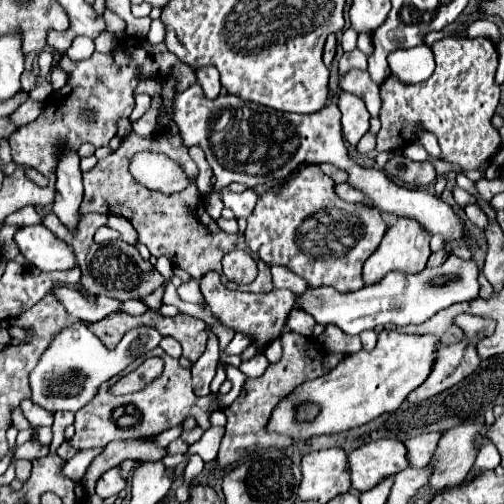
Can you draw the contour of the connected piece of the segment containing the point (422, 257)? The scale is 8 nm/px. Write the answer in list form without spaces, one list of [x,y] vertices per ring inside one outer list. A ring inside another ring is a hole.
[[[399,217],[397,223],[391,225],[389,231],[385,233],[383,245],[379,245],[379,249],[365,261],[365,265],[363,265],[365,285],[377,283],[389,271],[397,271],[397,273],[419,273],[419,271],[423,271],[427,265],[427,259],[431,255],[429,241],[431,241],[431,237],[427,237],[427,233],[423,233],[421,225],[415,225],[415,221],[405,221]]]

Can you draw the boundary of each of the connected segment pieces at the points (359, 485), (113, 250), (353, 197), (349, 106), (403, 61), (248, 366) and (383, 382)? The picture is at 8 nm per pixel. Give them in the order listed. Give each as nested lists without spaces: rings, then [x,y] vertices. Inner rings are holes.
[[[379,439],[349,453],[351,487],[355,491],[369,491],[387,477],[411,467],[407,449],[401,441]]]
[[[47,213],[41,223],[51,229],[51,233],[55,233],[59,239],[63,239],[65,243],[69,243],[75,251],[79,269],[81,269],[81,281],[79,285],[95,295],[105,295],[111,299],[119,299],[119,301],[127,301],[127,299],[145,299],[149,293],[153,293],[161,283],[163,283],[163,275],[151,265],[151,261],[143,259],[139,255],[139,251],[121,241],[107,241],[107,243],[95,243],[93,235],[95,229],[99,227],[97,217],[85,217],[83,225],[79,225],[79,233],[75,233],[75,237],[71,237],[71,233],[67,233],[67,229],[63,227],[63,223],[55,217],[55,213]]]
[[[347,183],[337,185],[337,187],[335,187],[335,191],[337,191],[337,195],[339,195],[343,201],[355,201],[355,203],[363,203],[363,201],[365,201],[363,193],[357,193],[357,191],[355,191],[355,189],[351,189]]]
[[[351,93],[339,95],[339,111],[343,113],[341,125],[343,125],[343,137],[351,145],[357,145],[357,141],[367,133],[369,129],[369,113],[359,101],[359,97],[353,97]]]
[[[425,43],[411,49],[395,49],[387,57],[387,61],[391,67],[391,75],[403,81],[405,85],[413,85],[429,79],[435,69],[431,47]]]
[[[261,353],[261,355],[255,355],[255,357],[249,359],[249,361],[243,361],[239,369],[241,369],[247,377],[261,377],[261,373],[265,371],[267,365],[269,365],[269,361],[267,361],[267,357]]]
[[[383,329],[373,351],[345,355],[335,369],[317,379],[301,383],[293,393],[283,397],[273,409],[265,431],[287,435],[293,439],[293,443],[299,443],[307,441],[309,437],[353,429],[383,413],[397,411],[405,397],[427,379],[437,349],[439,345],[433,335],[405,335]],[[303,403],[313,403],[321,409],[313,421],[297,419],[297,407]]]

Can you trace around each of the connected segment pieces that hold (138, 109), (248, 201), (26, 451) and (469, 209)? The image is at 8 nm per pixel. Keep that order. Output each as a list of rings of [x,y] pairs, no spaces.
[[[137,95],[135,97],[135,109],[133,109],[133,113],[131,113],[131,121],[137,121],[139,117],[143,117],[147,111],[149,111],[149,107],[151,107],[151,97],[149,95]]]
[[[247,189],[243,193],[231,193],[231,191],[223,191],[223,203],[225,207],[229,207],[233,213],[235,213],[235,219],[245,219],[253,207],[255,207],[255,201],[257,201],[257,195],[253,189]]]
[[[27,441],[25,445],[17,447],[13,459],[39,459],[39,457],[45,457],[49,453],[49,445],[41,445],[37,441]]]
[[[475,203],[475,205],[467,205],[465,207],[465,215],[481,229],[481,231],[485,231],[487,227],[489,227],[489,217],[483,213],[483,209]]]

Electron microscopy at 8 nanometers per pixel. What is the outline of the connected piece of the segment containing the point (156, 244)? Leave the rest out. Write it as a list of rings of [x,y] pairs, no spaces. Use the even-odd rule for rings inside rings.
[[[131,133],[123,139],[123,143],[119,145],[117,151],[113,151],[107,159],[99,161],[91,171],[83,173],[83,183],[85,183],[83,211],[85,213],[95,211],[95,213],[103,213],[103,215],[113,213],[113,215],[121,215],[121,217],[129,219],[139,235],[139,241],[151,251],[151,255],[155,255],[155,257],[165,255],[167,259],[171,259],[171,263],[179,265],[195,279],[201,279],[207,271],[217,271],[229,289],[253,291],[253,293],[271,291],[271,271],[267,269],[267,265],[261,265],[261,263],[259,263],[257,279],[253,283],[237,285],[231,281],[231,285],[229,285],[229,279],[223,275],[223,269],[221,269],[221,259],[227,253],[231,253],[233,249],[243,249],[243,251],[249,251],[249,249],[247,249],[243,237],[221,231],[209,215],[203,213],[203,223],[201,223],[201,219],[197,215],[199,199],[197,199],[195,179],[197,179],[197,165],[195,165],[195,161],[191,161],[183,141],[179,141],[179,135],[169,137],[169,135],[161,133],[161,135],[151,135],[151,137],[141,139],[135,133]],[[141,151],[165,153],[167,157],[171,157],[175,163],[179,163],[185,169],[189,185],[181,193],[175,193],[175,199],[167,199],[165,193],[151,191],[151,189],[139,185],[133,179],[133,175],[129,173],[129,161],[135,153],[141,153]]]

